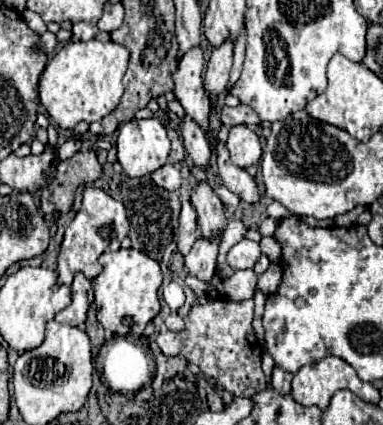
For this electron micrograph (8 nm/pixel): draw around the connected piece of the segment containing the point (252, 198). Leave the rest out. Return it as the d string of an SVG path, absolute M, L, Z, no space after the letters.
M216 143L216 161L218 161L218 173L224 181L224 185L232 193L236 193L242 201L246 201L250 205L260 203L260 189L258 189L254 177L246 169L242 169L230 161L228 149L222 143Z

